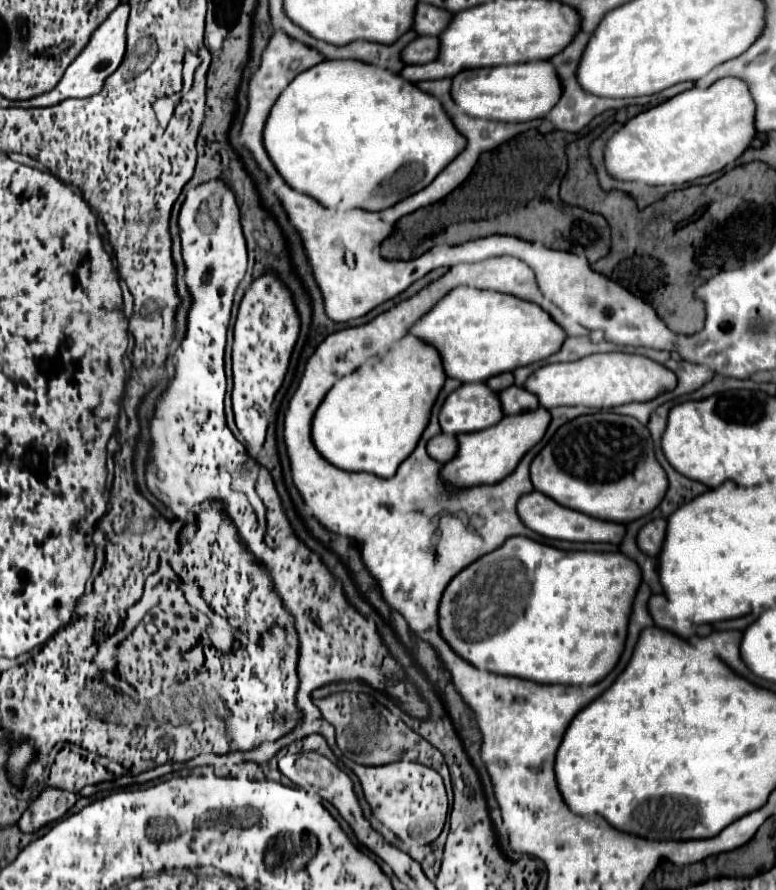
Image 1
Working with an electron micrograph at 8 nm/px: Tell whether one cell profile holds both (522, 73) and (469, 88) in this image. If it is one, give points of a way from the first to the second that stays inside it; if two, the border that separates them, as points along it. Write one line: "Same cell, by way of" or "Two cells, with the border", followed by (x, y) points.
Same cell, by way of (531, 75), (522, 85), (469, 84)

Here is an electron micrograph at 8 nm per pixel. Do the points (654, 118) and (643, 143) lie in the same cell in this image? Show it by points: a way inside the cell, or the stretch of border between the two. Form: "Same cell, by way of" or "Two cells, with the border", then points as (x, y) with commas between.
Same cell, by way of (657, 131)

